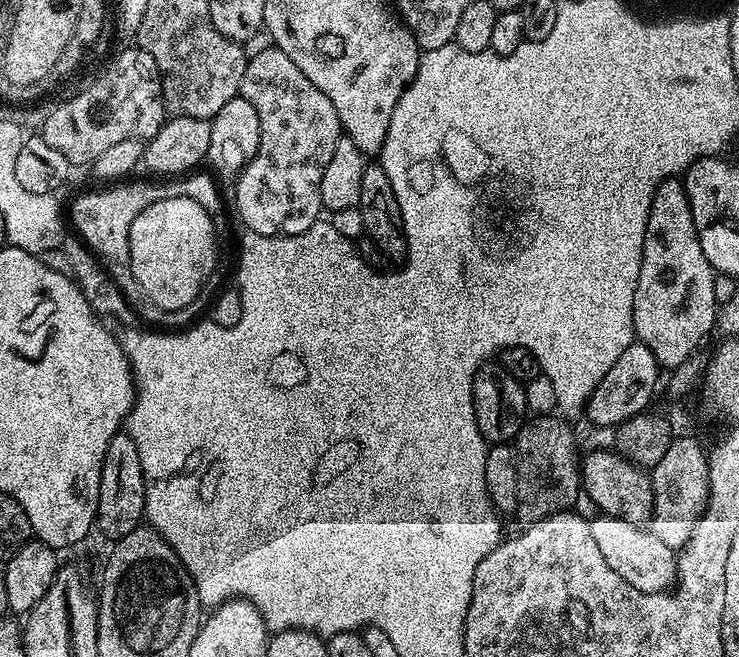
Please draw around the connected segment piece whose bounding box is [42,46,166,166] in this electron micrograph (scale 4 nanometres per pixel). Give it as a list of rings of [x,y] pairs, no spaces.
[[[138,46],[131,47],[125,52],[118,53],[116,61],[89,88],[82,89],[77,96],[72,96],[69,100],[62,101],[61,104],[53,103],[51,105],[42,127],[42,135],[49,146],[54,150],[59,150],[66,157],[69,165],[92,166],[98,156],[105,153],[110,146],[115,146],[126,139],[147,142],[154,134],[158,134],[158,130],[163,126],[166,109],[158,62],[154,62],[154,58],[150,58],[150,54],[146,54],[146,50],[142,50]]]

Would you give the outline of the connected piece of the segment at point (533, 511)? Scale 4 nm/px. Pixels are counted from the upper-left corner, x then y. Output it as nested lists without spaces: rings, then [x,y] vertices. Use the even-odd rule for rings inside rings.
[[[553,414],[529,419],[520,429],[514,441],[516,469],[518,470],[518,502],[515,515],[520,516],[521,525],[531,526],[540,520],[575,509],[576,499],[582,496],[582,456],[576,453],[576,436],[563,417]]]

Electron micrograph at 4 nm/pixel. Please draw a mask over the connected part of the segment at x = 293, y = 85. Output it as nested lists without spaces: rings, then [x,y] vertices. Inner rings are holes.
[[[267,46],[261,52],[252,52],[248,58],[246,74],[242,74],[240,95],[258,110],[258,126],[262,126],[262,138],[258,142],[258,154],[240,171],[234,181],[236,187],[236,212],[247,231],[267,236],[297,236],[321,219],[320,187],[322,174],[330,158],[334,155],[334,146],[342,135],[340,119],[334,110],[334,102],[294,66],[294,61],[281,48]]]

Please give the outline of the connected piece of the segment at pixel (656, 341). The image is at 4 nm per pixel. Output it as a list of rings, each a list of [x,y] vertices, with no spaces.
[[[669,178],[662,181],[654,194],[654,202],[650,204],[650,214],[646,218],[646,238],[644,239],[644,245],[642,246],[642,266],[640,267],[640,273],[638,274],[638,286],[634,290],[634,310],[632,311],[636,340],[649,348],[650,353],[652,353],[661,369],[671,370],[678,366],[682,366],[682,362],[693,359],[695,352],[692,351],[694,351],[708,335],[713,335],[716,327],[716,313],[718,311],[718,305],[714,296],[716,277],[717,273],[712,271],[712,267],[706,258],[706,254],[702,254],[702,242],[698,242],[698,230],[694,226],[694,214],[690,214],[690,202],[688,201],[688,195],[686,194],[683,183],[676,178]]]

